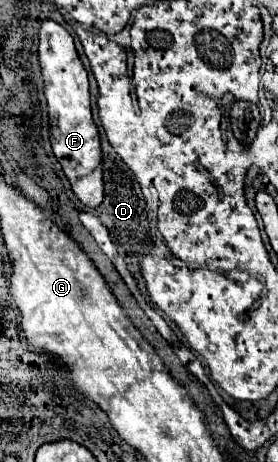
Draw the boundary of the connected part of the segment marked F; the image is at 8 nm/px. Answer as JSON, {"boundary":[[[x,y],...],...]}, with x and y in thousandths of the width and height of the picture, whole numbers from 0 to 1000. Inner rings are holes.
{"boundary":[[[151,43],[137,69],[137,130],[158,165],[158,208],[180,255],[180,312],[201,346],[223,359],[273,429],[324,450],[345,450],[374,429],[367,333],[345,268],[331,260],[317,160],[281,126],[259,78],[194,43]]]}

